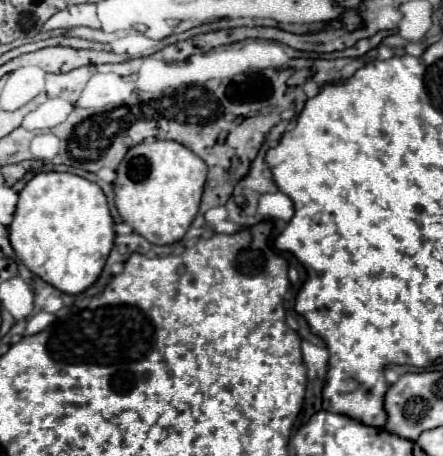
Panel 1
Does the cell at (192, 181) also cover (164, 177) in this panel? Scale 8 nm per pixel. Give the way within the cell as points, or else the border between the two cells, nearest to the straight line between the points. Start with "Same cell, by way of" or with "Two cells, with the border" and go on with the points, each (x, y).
Same cell, by way of (176, 170)

